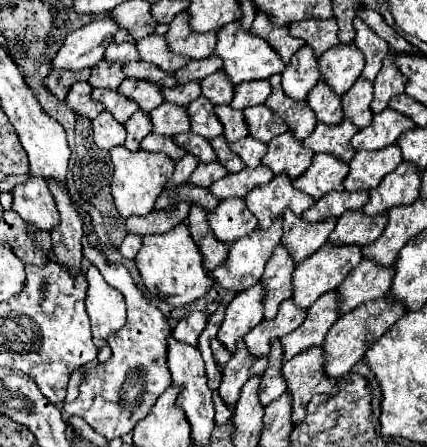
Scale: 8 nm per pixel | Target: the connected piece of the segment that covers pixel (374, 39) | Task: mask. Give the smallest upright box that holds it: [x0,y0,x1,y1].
[354,16,390,80]

